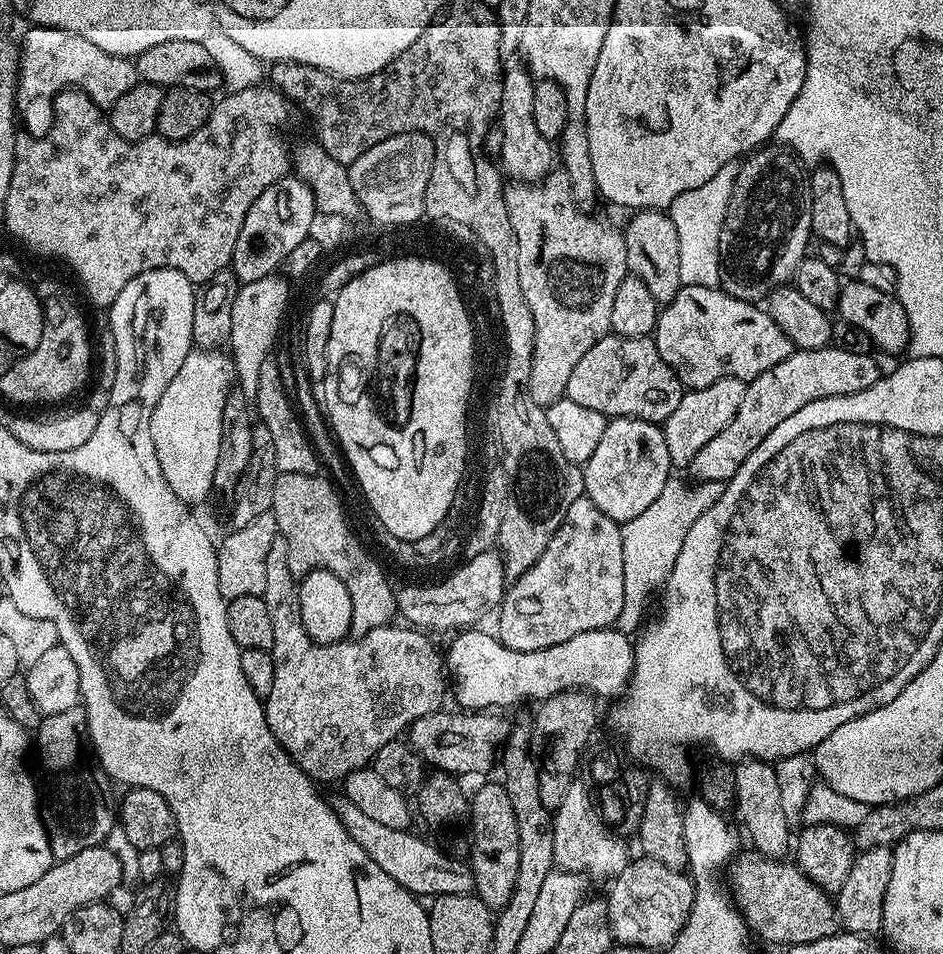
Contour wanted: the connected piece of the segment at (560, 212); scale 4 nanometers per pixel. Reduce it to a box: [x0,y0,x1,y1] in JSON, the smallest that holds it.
[504,170,630,404]

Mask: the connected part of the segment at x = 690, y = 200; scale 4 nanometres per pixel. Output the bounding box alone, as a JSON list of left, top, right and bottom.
[672,164,737,287]

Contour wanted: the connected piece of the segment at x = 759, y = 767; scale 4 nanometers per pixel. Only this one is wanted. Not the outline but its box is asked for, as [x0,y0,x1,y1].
[735,758,792,859]

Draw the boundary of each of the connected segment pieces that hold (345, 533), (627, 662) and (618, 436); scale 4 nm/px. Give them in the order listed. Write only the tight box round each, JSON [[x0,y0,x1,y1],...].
[[271,473,392,638],[446,627,636,710],[582,416,674,526]]

